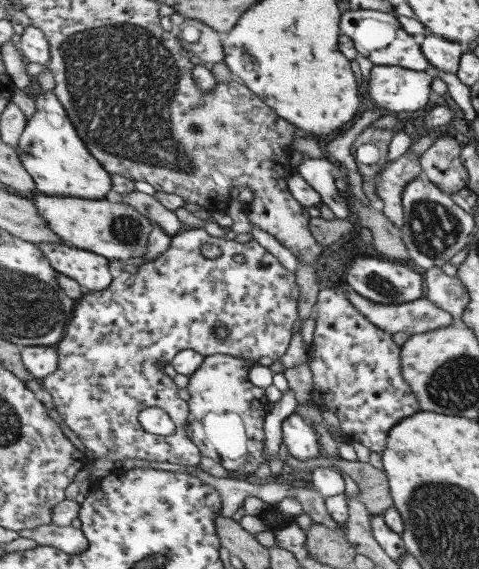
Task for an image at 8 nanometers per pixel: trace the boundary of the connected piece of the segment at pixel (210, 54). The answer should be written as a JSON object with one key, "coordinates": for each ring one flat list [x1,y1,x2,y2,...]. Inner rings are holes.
{"coordinates":[[188,18,183,25,190,25,199,31,199,38,192,42,186,43,185,47,204,61,207,65,225,62,226,52,224,52,223,34,206,23]]}

